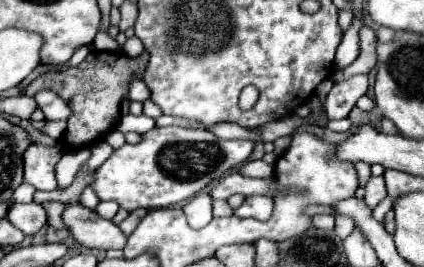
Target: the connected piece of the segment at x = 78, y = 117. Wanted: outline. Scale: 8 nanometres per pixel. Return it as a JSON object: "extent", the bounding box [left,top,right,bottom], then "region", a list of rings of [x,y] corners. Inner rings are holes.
{"extent":[27,51,149,149],"region":[[[91,51],[89,57],[77,65],[69,67],[61,73],[45,73],[31,81],[27,87],[47,87],[55,91],[61,99],[65,99],[71,107],[71,117],[67,121],[67,131],[63,135],[63,143],[69,149],[87,147],[99,139],[103,139],[109,131],[113,131],[121,119],[121,99],[129,91],[129,79],[145,69],[149,53],[145,51],[139,59],[131,59],[123,53],[99,53]]]}

